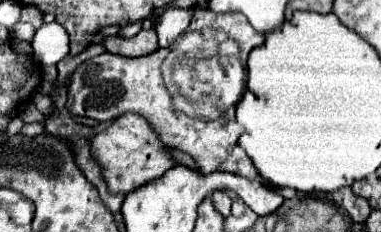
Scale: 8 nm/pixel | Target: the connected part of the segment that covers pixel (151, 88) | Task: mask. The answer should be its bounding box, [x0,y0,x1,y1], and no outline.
[66,49,260,179]

